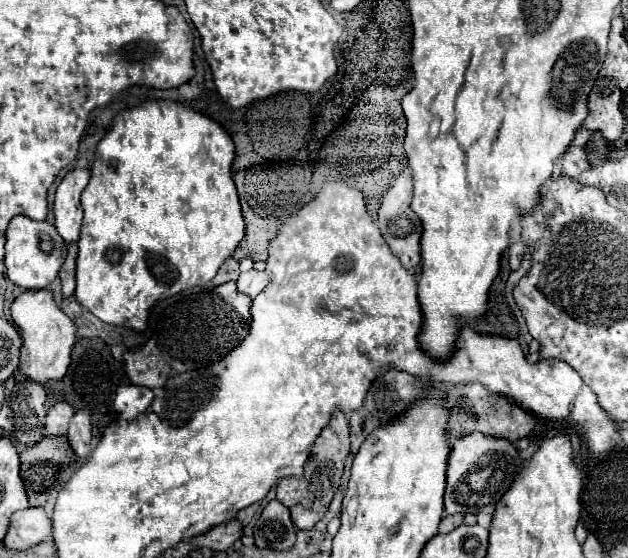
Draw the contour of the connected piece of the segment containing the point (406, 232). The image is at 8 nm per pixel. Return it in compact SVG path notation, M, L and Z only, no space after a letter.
M403 170L399 178L393 182L393 186L383 194L381 206L379 206L379 230L389 244L391 252L401 260L405 268L415 268L421 262L419 256L419 238L421 238L421 222L417 220L415 212L409 208L411 204L411 194L413 194L413 180L409 170Z

